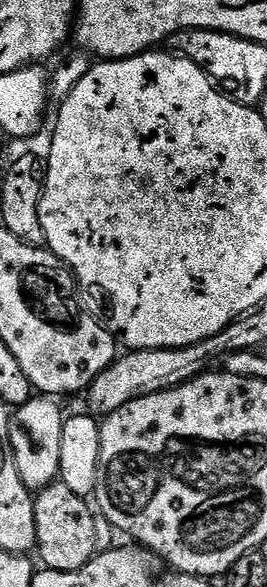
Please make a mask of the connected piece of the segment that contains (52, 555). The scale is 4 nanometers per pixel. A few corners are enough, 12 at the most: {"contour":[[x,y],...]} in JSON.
{"contour":[[60,483],[36,494],[36,556],[79,571],[99,552],[90,502]]}

